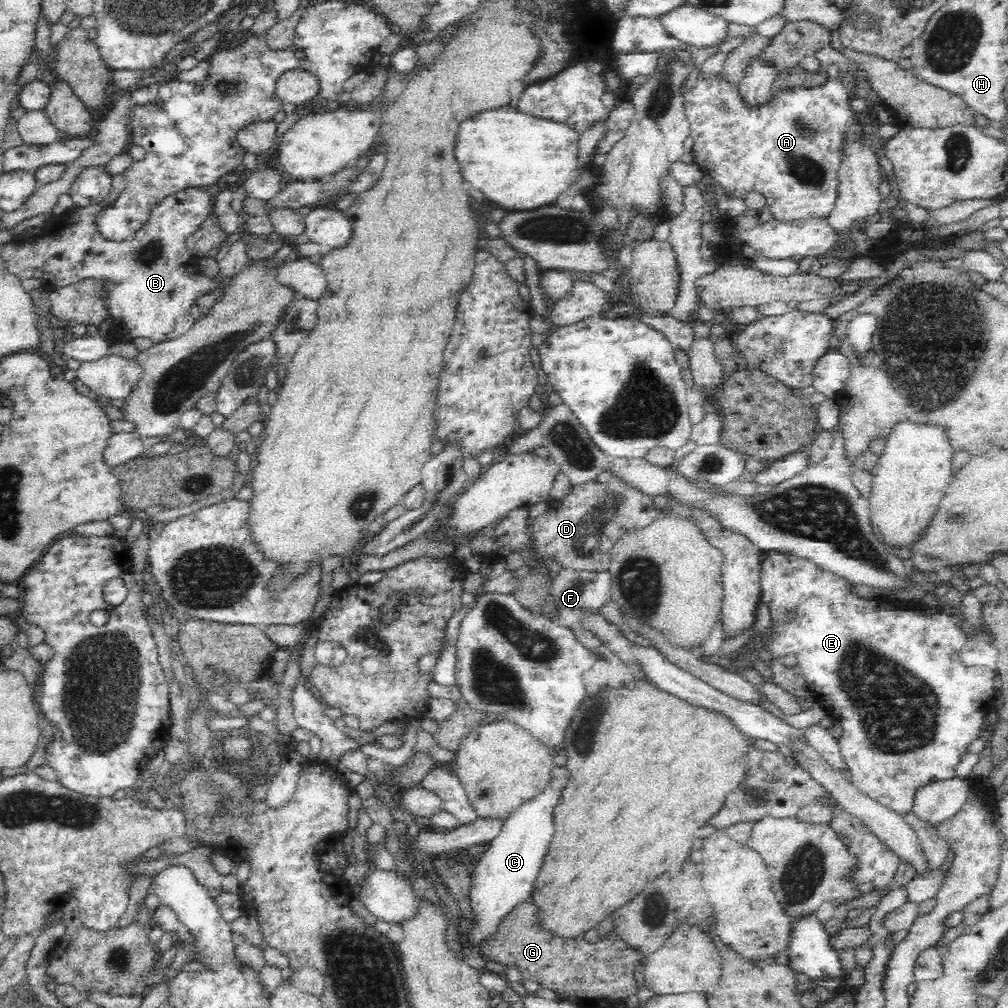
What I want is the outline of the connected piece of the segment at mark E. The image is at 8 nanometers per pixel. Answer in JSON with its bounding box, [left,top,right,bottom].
[759,550,995,817]

